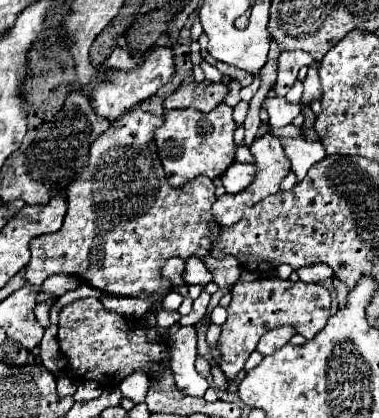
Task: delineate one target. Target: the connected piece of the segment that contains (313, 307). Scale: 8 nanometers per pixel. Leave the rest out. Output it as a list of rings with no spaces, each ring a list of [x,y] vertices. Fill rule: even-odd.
[[[261,278],[253,282],[237,282],[231,288],[233,300],[227,308],[227,320],[221,326],[219,350],[223,354],[221,370],[227,380],[233,380],[245,366],[247,358],[255,350],[259,338],[277,326],[295,326],[301,336],[313,340],[327,324],[329,318],[329,292],[321,284],[305,284],[301,280],[281,280],[281,278]]]

